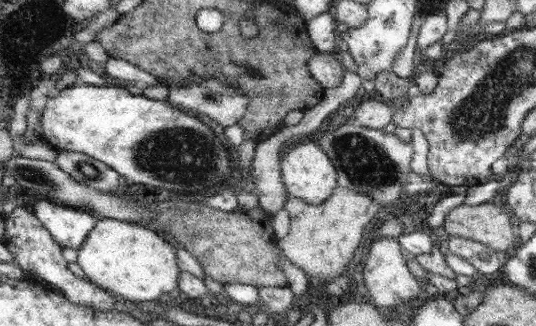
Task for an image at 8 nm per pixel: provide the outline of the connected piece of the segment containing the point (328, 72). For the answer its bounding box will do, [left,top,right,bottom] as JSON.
[309,52,346,89]

